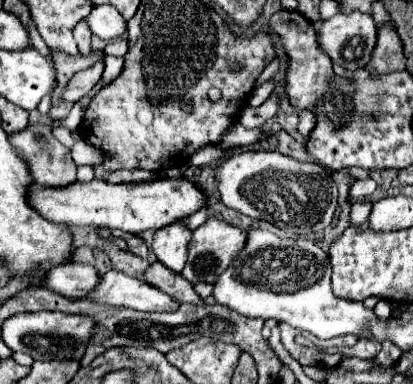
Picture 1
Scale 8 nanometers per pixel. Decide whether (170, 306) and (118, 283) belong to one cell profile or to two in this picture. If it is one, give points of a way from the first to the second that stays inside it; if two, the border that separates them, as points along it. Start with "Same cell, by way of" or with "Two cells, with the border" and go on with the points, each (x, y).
Same cell, by way of (144, 293)

